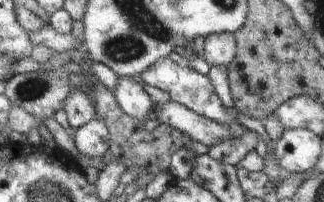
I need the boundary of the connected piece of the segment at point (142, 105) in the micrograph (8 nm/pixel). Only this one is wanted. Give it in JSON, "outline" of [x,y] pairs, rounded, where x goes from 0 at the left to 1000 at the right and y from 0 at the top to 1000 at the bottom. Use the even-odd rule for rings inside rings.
{"outline":[[[370,381],[349,465],[358,510],[389,569],[438,604],[457,589],[472,505],[423,401],[398,381]]]}

